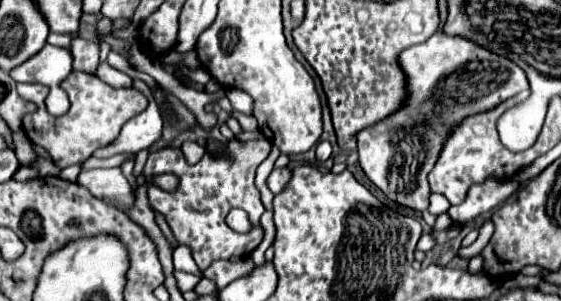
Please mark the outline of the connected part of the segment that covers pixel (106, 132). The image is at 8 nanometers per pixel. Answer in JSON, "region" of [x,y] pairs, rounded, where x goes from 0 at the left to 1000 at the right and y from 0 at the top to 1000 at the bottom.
{"region":[[[127,239],[127,252],[119,252],[119,266],[112,266],[109,292],[119,306],[127,352],[123,352],[119,379],[91,385],[80,359],[80,326],[87,312],[84,286],[30,279],[34,319],[41,319],[52,339],[62,339],[62,352],[66,352],[62,372],[41,385],[41,399],[37,399],[41,439],[59,478],[77,485],[105,558],[119,558],[127,545],[155,532],[173,492],[184,492],[194,472],[201,472],[212,452],[219,412],[264,352],[264,329],[248,299],[239,289],[201,292],[201,286],[187,279],[184,266],[176,266],[169,246]]]}

